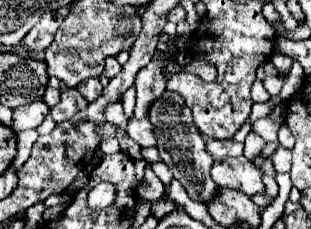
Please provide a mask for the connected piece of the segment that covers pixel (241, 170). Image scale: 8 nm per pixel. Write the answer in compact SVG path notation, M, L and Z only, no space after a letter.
M244 156L216 160L210 168L210 176L218 186L240 188L248 196L264 192L260 170L252 162L248 162Z

